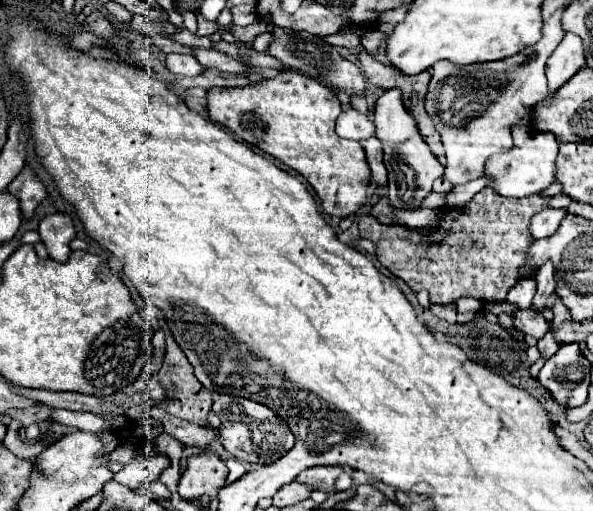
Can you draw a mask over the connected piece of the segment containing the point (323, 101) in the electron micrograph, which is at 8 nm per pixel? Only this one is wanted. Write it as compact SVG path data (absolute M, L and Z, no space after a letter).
M293 70L281 72L277 78L261 80L247 88L211 88L207 96L207 110L213 122L223 124L235 132L243 142L261 148L265 154L277 158L279 162L297 170L317 192L323 212L333 218L347 218L355 214L363 204L367 204L367 186L371 180L371 170L365 160L365 150L359 142L343 140L335 134L335 120L341 114L341 102L337 94L327 86L299 74Z

